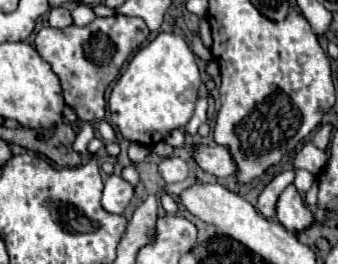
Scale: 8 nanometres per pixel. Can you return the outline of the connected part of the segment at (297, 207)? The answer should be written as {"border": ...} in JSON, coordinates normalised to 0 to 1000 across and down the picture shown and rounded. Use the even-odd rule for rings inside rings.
{"border":[[[870,701],[846,708],[846,723],[828,739],[822,784],[817,784],[817,822],[858,883],[876,883],[876,890],[899,883],[911,860],[929,852],[929,807],[893,761],[893,746]]]}

